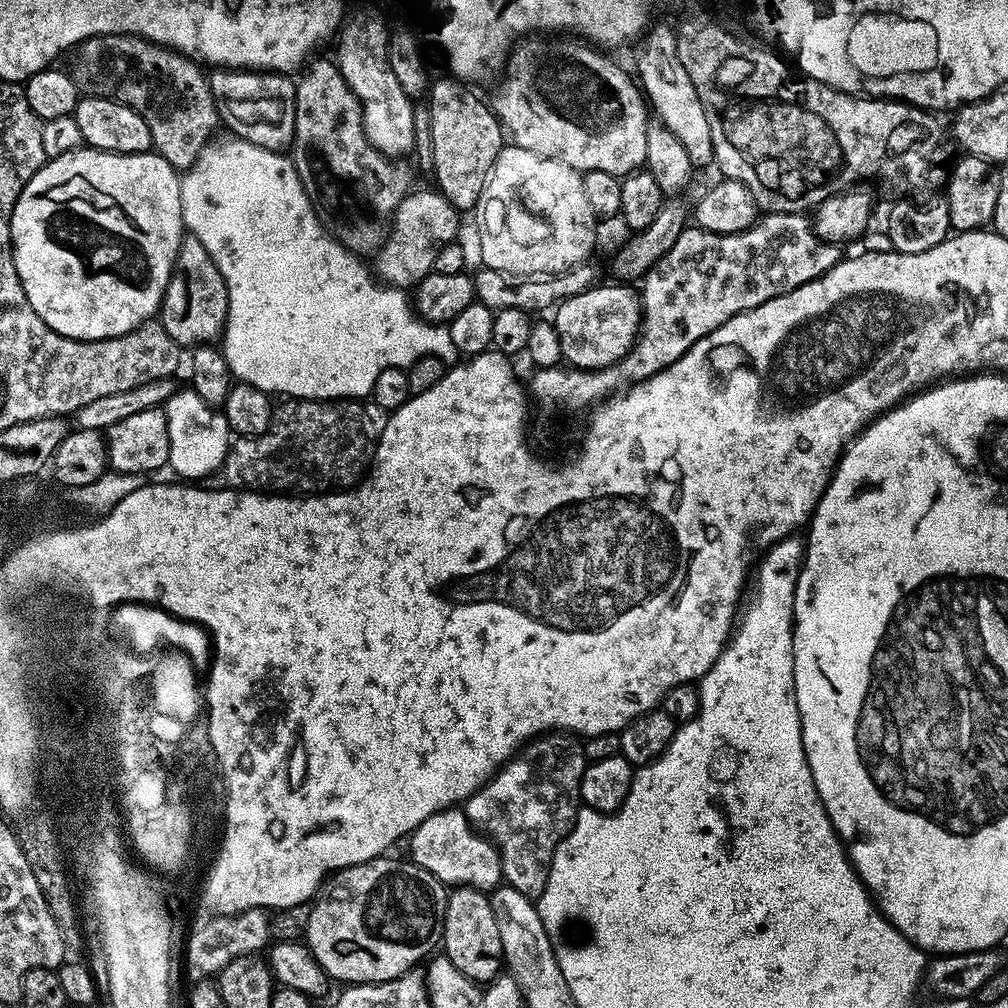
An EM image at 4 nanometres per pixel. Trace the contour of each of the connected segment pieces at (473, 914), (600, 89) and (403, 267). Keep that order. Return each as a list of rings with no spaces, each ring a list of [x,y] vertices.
[[[461,885],[448,892],[444,911],[442,950],[454,966],[468,978],[479,984],[487,984],[501,973],[503,967],[502,940],[489,895],[477,888]]]
[[[532,34],[521,39],[509,55],[506,65],[508,77],[505,78],[504,85],[493,94],[492,100],[490,99],[490,107],[495,112],[496,119],[506,129],[511,143],[522,150],[530,150],[542,158],[560,160],[581,174],[590,170],[606,170],[606,174],[614,174],[623,178],[632,172],[641,171],[646,165],[646,130],[650,123],[650,117],[648,117],[650,108],[646,103],[644,92],[638,87],[637,81],[633,77],[631,80],[608,56],[611,55],[605,54],[599,47],[593,46],[572,34]]]
[[[439,190],[432,192],[409,191],[407,198],[392,215],[392,229],[379,252],[375,253],[374,272],[385,284],[405,290],[415,289],[433,272],[438,252],[460,235],[461,213]]]

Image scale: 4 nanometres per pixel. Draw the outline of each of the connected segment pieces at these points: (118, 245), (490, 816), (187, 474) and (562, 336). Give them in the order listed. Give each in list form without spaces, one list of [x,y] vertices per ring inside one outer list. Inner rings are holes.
[[[81,146],[58,158],[48,160],[36,171],[34,178],[26,182],[22,194],[18,194],[18,202],[10,218],[12,257],[14,266],[18,270],[18,278],[22,282],[22,290],[30,306],[34,306],[34,314],[38,314],[38,318],[42,318],[42,322],[46,322],[50,330],[75,340],[109,340],[132,332],[141,324],[149,323],[159,313],[160,303],[164,301],[164,291],[172,277],[172,267],[176,265],[176,255],[186,235],[182,218],[180,177],[181,173],[172,168],[170,162],[166,162],[166,158],[162,158],[155,150],[126,154],[125,152],[100,152],[97,148]]]
[[[553,730],[525,744],[515,756],[501,764],[489,779],[463,801],[462,810],[467,814],[472,827],[477,832],[484,833],[500,851],[503,883],[513,885],[522,894],[533,898],[542,895],[554,850],[572,829],[576,814],[582,807],[580,787],[585,767],[581,737],[563,730]]]
[[[184,386],[181,392],[180,389],[173,391],[164,401],[162,411],[170,442],[167,467],[173,468],[184,482],[200,482],[211,472],[212,475],[219,473],[230,443],[230,429],[223,411],[206,403],[191,386]]]
[[[611,282],[601,288],[591,286],[584,292],[555,305],[554,323],[564,360],[573,368],[609,368],[624,359],[640,334],[642,305],[640,292],[624,282]]]

